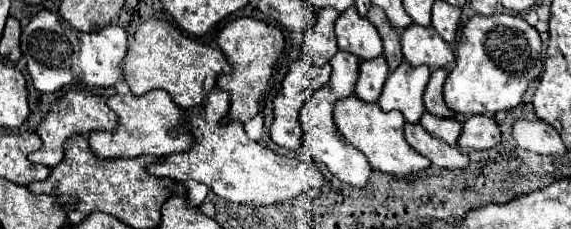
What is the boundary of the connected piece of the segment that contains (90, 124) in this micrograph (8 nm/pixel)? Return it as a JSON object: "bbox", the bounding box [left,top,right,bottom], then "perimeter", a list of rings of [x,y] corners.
{"bbox":[28,89,118,167],"perimeter":[[[72,89],[68,91],[64,97],[60,97],[58,101],[54,101],[54,105],[50,107],[48,115],[42,119],[42,123],[38,125],[36,133],[42,139],[42,147],[34,153],[28,155],[28,159],[32,163],[40,163],[46,167],[54,167],[62,161],[64,157],[64,141],[72,135],[88,135],[90,131],[114,131],[118,125],[118,117],[116,113],[106,105],[106,101],[94,93],[90,93],[88,89]]]}

